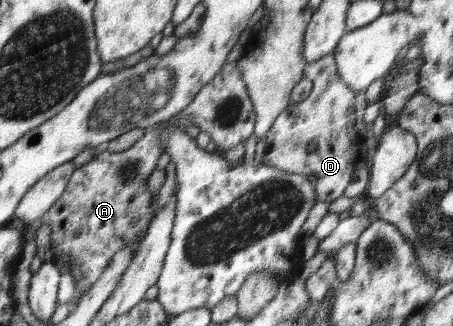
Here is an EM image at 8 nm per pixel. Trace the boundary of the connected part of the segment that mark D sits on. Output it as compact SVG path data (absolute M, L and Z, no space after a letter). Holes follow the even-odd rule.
M335 54L306 63L304 77L311 79L313 83L311 95L305 101L290 103L275 118L265 135L266 151L262 161L289 173L304 174L315 186L320 201L332 202L343 195L359 161L361 139L355 133L355 117L349 117L355 113L355 93L341 81ZM311 142L317 143L313 152L307 150L307 145Z

